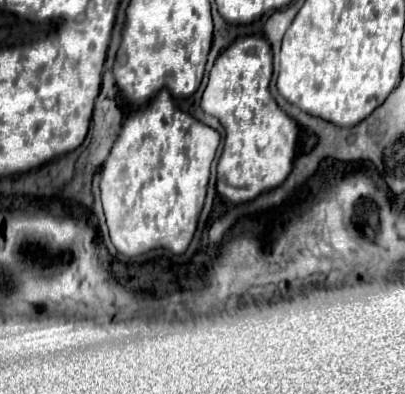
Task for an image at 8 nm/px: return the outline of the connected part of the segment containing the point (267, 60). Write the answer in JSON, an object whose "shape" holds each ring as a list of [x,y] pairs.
{"shape":[[[245,35],[235,39],[215,61],[209,83],[201,97],[201,109],[221,121],[225,127],[225,147],[217,165],[217,191],[221,197],[231,203],[245,203],[255,199],[259,193],[279,187],[293,165],[295,159],[295,141],[297,141],[297,123],[275,103],[269,93],[269,81],[273,75],[273,55],[265,37]]]}

